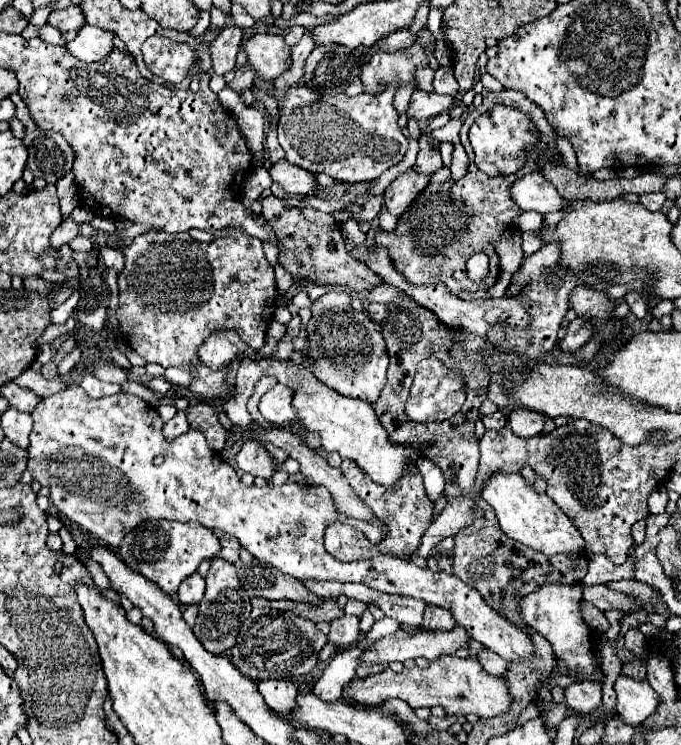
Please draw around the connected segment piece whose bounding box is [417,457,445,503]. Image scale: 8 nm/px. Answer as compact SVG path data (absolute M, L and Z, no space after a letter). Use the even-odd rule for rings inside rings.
M421 457L421 461L417 461L417 469L423 477L427 497L431 499L431 503L437 503L437 499L443 495L443 485L445 485L441 469L437 469L437 465L433 465L433 461L429 461L425 457Z

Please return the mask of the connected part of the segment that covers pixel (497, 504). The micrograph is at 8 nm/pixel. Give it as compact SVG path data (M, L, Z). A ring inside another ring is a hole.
M505 471L491 473L483 483L481 497L495 509L503 533L507 533L507 537L511 539L547 555L555 553L577 555L585 549L583 547L585 543L581 541L581 535L569 521L569 517L545 493L537 493L533 485L529 485L519 473L505 473Z

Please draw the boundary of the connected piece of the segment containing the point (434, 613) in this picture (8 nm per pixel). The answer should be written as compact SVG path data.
M427 605L421 629L425 629L425 631L451 631L453 627L455 627L453 615L449 615L447 609L441 609L437 605Z

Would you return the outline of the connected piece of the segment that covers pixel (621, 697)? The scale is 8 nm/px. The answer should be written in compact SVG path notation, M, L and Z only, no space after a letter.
M619 675L615 681L617 693L617 715L627 725L641 725L647 717L651 717L659 705L659 695L649 685L649 681L633 679L627 675Z

